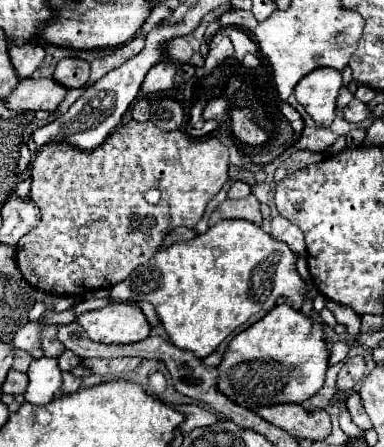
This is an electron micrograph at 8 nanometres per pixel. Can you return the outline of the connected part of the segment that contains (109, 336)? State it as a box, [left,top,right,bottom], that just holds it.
[76,303,150,343]

